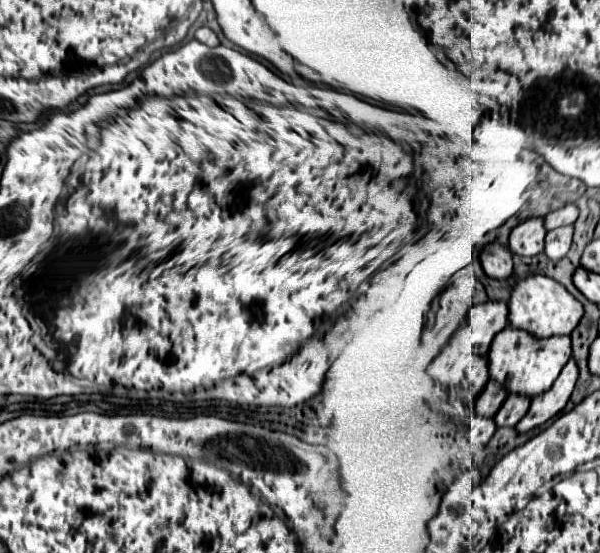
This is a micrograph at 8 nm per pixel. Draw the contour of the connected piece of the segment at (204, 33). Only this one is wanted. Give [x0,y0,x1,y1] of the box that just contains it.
[195,28,219,46]

